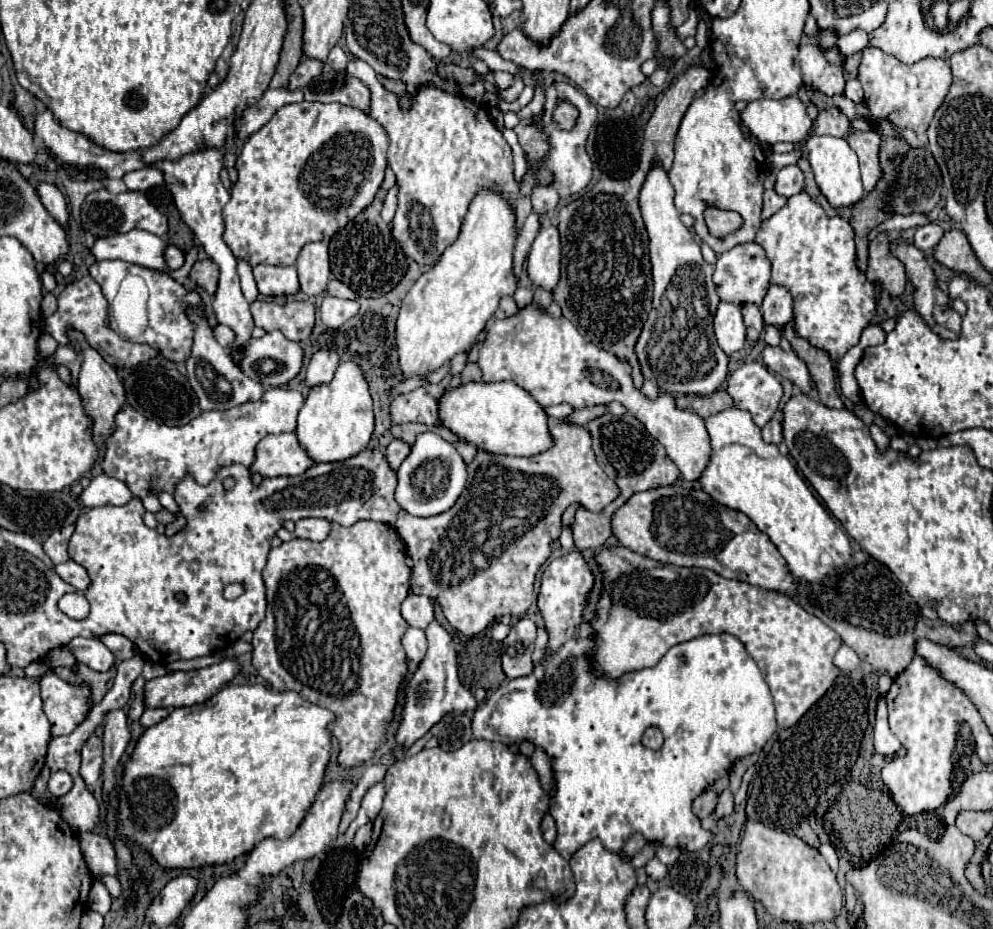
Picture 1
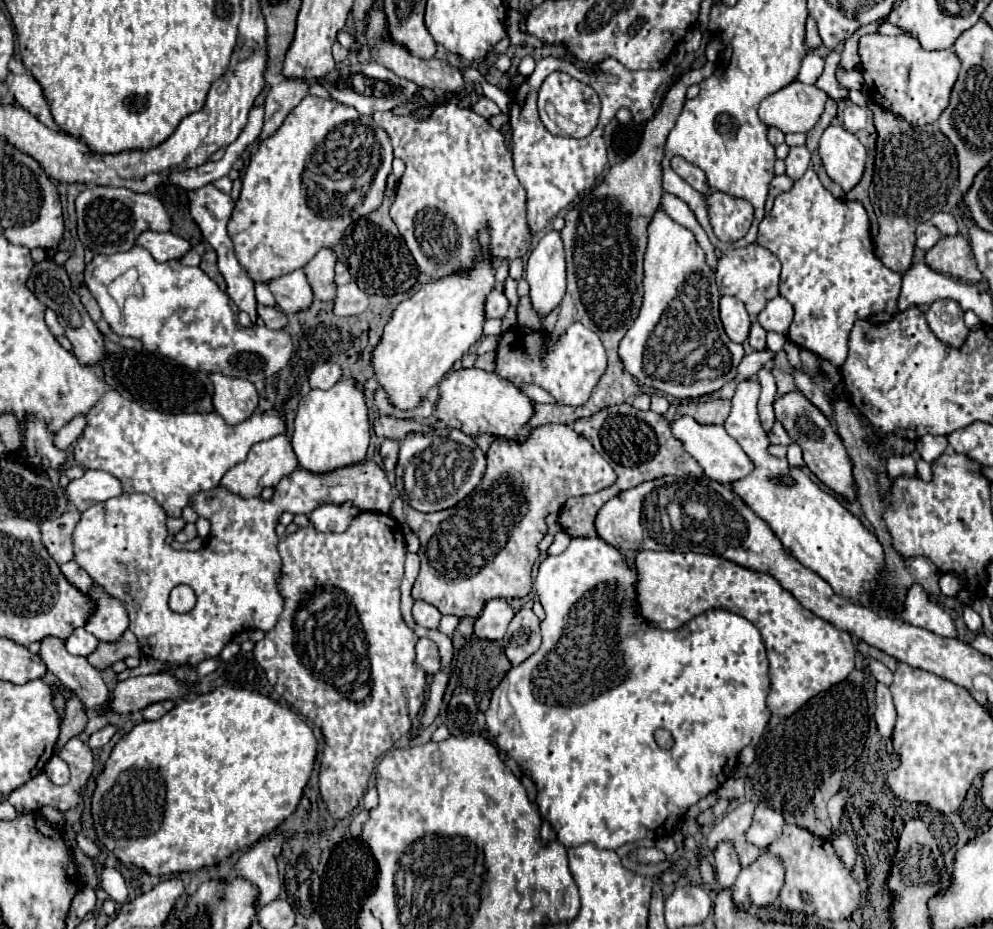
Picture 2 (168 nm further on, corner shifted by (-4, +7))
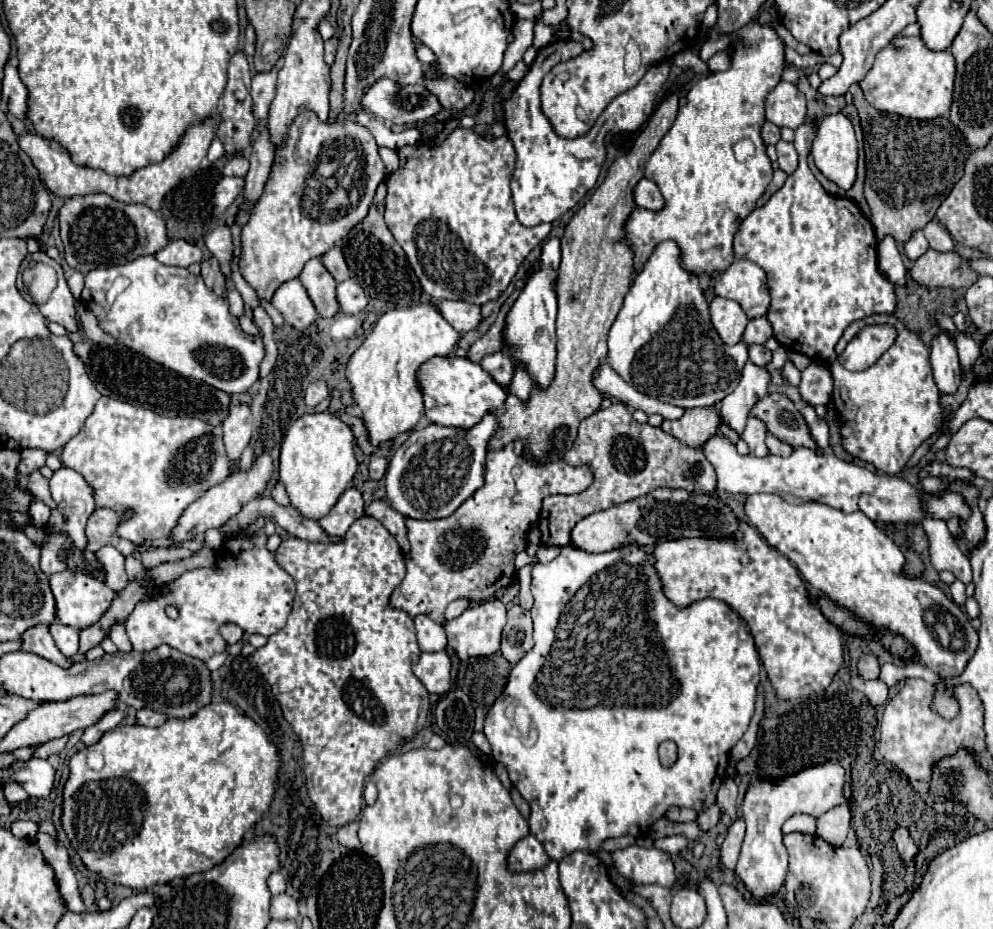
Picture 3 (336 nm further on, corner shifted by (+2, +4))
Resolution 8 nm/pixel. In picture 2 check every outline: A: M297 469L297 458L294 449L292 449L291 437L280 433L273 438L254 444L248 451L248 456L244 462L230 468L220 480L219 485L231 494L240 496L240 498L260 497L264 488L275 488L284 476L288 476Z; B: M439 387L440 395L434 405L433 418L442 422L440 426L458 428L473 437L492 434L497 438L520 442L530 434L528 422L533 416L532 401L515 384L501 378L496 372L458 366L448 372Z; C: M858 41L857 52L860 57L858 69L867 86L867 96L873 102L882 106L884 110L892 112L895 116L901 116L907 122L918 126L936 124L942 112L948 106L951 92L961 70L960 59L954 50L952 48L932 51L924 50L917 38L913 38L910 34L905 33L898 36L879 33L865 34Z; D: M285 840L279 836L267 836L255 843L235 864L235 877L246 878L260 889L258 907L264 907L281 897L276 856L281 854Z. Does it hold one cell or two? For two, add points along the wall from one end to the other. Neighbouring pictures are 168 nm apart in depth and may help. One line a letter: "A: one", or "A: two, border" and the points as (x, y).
A: one
B: one
C: one
D: one

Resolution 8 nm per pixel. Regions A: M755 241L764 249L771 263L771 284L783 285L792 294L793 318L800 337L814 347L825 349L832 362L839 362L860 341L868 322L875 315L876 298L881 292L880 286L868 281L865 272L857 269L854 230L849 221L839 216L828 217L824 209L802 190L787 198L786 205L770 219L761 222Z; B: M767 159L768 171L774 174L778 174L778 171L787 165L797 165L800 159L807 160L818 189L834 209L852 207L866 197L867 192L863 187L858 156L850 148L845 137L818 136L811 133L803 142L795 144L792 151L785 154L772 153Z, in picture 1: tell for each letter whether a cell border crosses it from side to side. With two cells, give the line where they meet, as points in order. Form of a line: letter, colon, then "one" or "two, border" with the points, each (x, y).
A: one
B: one

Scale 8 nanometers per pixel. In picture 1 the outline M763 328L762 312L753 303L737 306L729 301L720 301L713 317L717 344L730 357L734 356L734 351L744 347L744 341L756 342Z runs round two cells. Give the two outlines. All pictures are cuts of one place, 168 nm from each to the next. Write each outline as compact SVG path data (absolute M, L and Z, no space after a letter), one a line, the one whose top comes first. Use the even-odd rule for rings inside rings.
M720 301L713 317L713 330L720 349L730 357L744 347L744 341L748 343L742 312L729 301Z
M746 303L745 305L739 306L740 312L742 312L742 318L744 326L747 331L747 338L750 342L756 342L759 335L765 328L765 322L763 321L762 312L759 306L753 303Z

